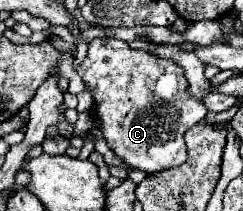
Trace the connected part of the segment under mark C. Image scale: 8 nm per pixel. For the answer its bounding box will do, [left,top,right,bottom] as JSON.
[79,36,207,172]

